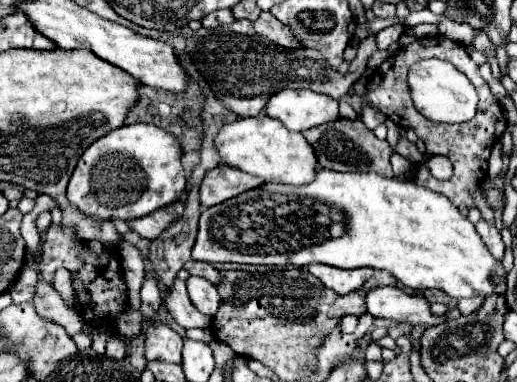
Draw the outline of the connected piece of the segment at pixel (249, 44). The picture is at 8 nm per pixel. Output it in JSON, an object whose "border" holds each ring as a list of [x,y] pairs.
{"border":[[[246,19],[234,21],[226,27],[218,27],[214,31],[212,29],[206,31],[204,27],[198,29],[198,31],[192,31],[190,27],[184,27],[184,35],[188,39],[188,55],[192,57],[198,71],[206,77],[206,81],[208,81],[210,89],[214,91],[214,95],[218,97],[218,101],[222,101],[226,107],[236,111],[240,117],[260,115],[260,111],[268,103],[268,97],[272,97],[272,93],[278,93],[280,89],[286,89],[286,87],[290,87],[290,89],[312,89],[312,91],[324,93],[328,97],[342,99],[350,91],[350,87],[360,79],[360,75],[364,73],[364,69],[368,65],[368,59],[376,51],[376,35],[366,37],[360,45],[360,55],[356,55],[356,59],[350,63],[348,73],[342,75],[336,69],[332,69],[318,51],[312,51],[312,49],[284,49],[284,47],[278,47],[278,45],[272,45],[264,37],[258,37],[256,31],[254,31],[252,21],[246,21]]]}

